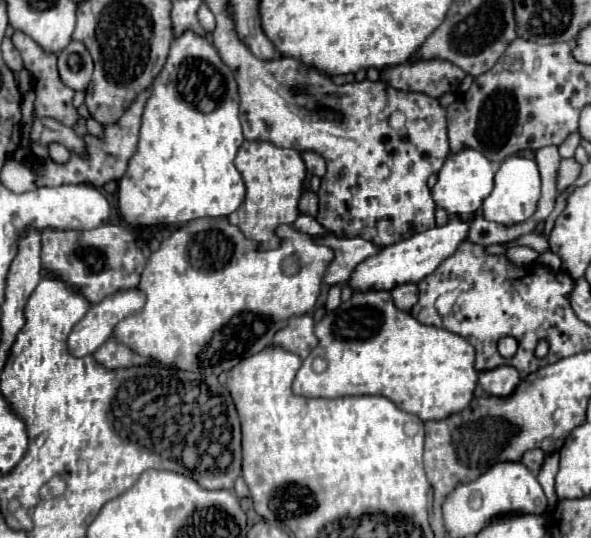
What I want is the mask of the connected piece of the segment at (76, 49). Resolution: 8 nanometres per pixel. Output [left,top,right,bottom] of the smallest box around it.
[59,42,93,90]

